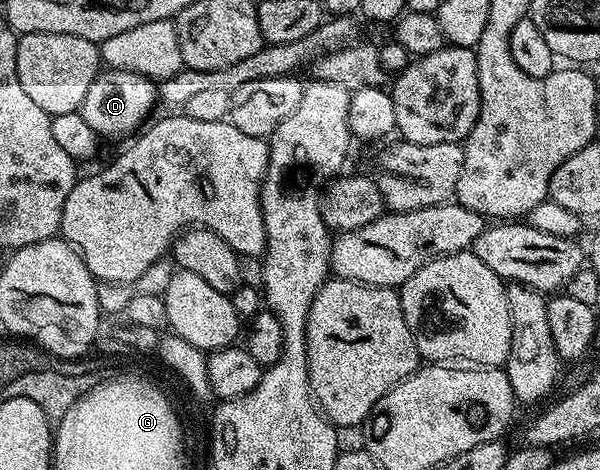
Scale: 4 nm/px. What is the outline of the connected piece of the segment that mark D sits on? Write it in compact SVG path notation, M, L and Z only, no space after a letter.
M107 68L95 77L93 84L89 84L89 92L85 92L78 113L100 139L106 140L119 138L122 134L134 135L152 117L151 110L153 114L156 106L157 86L152 79L137 72Z

